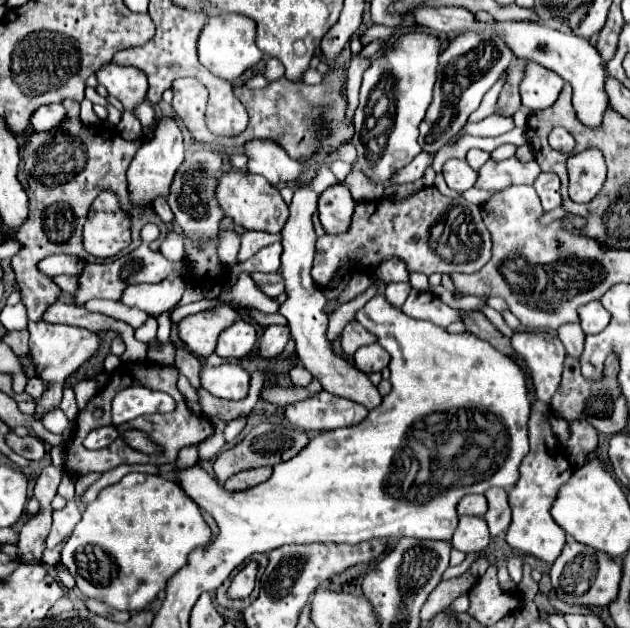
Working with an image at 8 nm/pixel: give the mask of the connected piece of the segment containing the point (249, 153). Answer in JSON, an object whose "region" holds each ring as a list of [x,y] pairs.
{"region":[[[270,139],[248,141],[244,147],[244,155],[248,159],[248,171],[260,173],[270,183],[294,181],[302,173],[302,163],[288,157],[286,151],[282,151],[282,147]]]}

